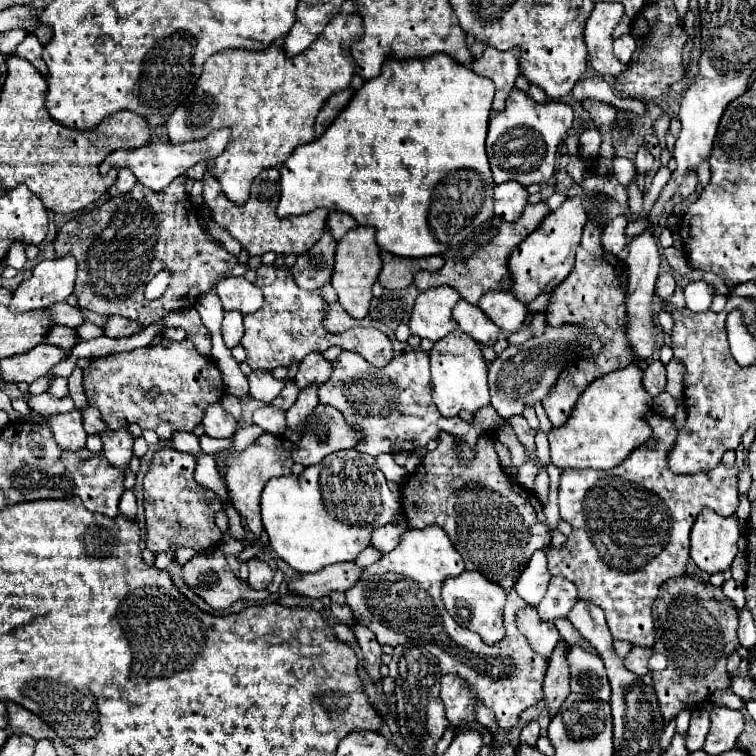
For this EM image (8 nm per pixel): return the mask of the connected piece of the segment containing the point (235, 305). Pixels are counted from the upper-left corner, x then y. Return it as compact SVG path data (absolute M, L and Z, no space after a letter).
M242 275L224 277L216 285L216 293L226 311L238 309L244 315L248 315L252 311L258 311L264 305L264 295L260 293L260 289L256 289L256 285Z

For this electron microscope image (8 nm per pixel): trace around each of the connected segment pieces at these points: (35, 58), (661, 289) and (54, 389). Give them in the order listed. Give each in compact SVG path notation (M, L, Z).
M30 33L30 35L18 45L16 55L28 59L28 61L30 61L42 75L48 75L48 67L46 67L46 63L42 61L42 43L38 41L36 35Z
M662 273L656 281L656 295L660 299L670 299L674 293L674 287L676 287L676 281L674 281L672 273Z
M54 377L52 381L50 381L50 387L48 387L48 393L52 395L52 397L66 397L68 395L68 381L64 379L64 377Z

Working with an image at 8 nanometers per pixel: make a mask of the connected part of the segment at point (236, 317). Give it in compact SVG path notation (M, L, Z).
M224 313L224 321L222 321L222 337L224 337L224 343L228 347L234 347L240 343L242 339L242 333L244 333L244 327L242 327L242 313Z

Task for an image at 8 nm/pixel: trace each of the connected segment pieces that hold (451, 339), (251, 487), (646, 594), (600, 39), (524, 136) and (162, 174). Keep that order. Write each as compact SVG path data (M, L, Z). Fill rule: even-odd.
M462 331L448 333L448 337L434 343L430 351L430 373L432 373L432 397L438 411L446 417L454 417L460 411L476 413L490 403L488 388L488 363L482 357L480 345Z
M262 433L252 445L248 445L242 453L228 457L228 471L226 471L226 481L228 481L228 493L234 503L234 507L240 511L244 517L246 527L260 537L262 533L262 517L260 517L260 493L264 485L278 475L290 475L292 473L292 449L294 443L290 439L272 435L272 433Z
M650 411L648 413L648 423L652 427L652 437L658 439L658 449L646 449L646 445L634 449L620 465L608 469L608 471L594 471L594 469L564 469L562 475L560 475L560 487L558 487L558 507L560 507L560 517L566 519L570 525L572 525L572 533L568 537L568 543L564 545L568 549L568 553L564 553L564 549L556 549L552 551L552 555L548 557L548 571L552 575L562 575L566 579L572 579L578 587L578 597L582 599L592 599L594 603L598 603L604 613L606 613L606 621L608 621L608 627L614 635L614 639L622 639L622 641L630 641L632 645L638 645L638 647L652 647L656 643L656 633L654 633L654 617L652 617L652 603L658 595L658 587L672 579L672 577L678 577L686 571L686 563L688 563L688 555L690 555L690 529L692 529L692 523L696 519L696 515L704 509L704 507L710 507L714 509L718 515L732 515L738 507L738 489L736 489L736 479L738 479L738 469L736 467L724 467L722 463L712 469L712 471L702 471L702 473L694 473L694 475L676 475L672 473L668 467L666 467L666 453L672 449L672 443L676 440L676 427L674 427L674 421L672 419L666 419L666 417L660 417L658 413Z
M596 3L590 19L586 21L584 41L588 45L588 61L604 77L614 77L626 69L612 55L612 33L622 15L622 3Z
M512 89L506 109L496 113L490 119L486 151L492 167L492 175L496 183L504 181L518 181L522 185L544 183L552 177L556 165L556 151L558 145L564 141L566 133L570 131L574 121L572 107L560 101L546 101L536 103L530 99L528 93L520 89Z
M216 129L200 141L186 141L180 145L158 141L158 143L142 145L140 149L116 149L116 153L110 153L104 159L104 163L100 163L100 173L106 175L110 167L128 167L134 171L138 183L146 185L152 191L160 191L166 185L170 185L176 177L184 175L192 165L196 165L200 161L214 161L224 151L228 141L230 141L230 129Z

